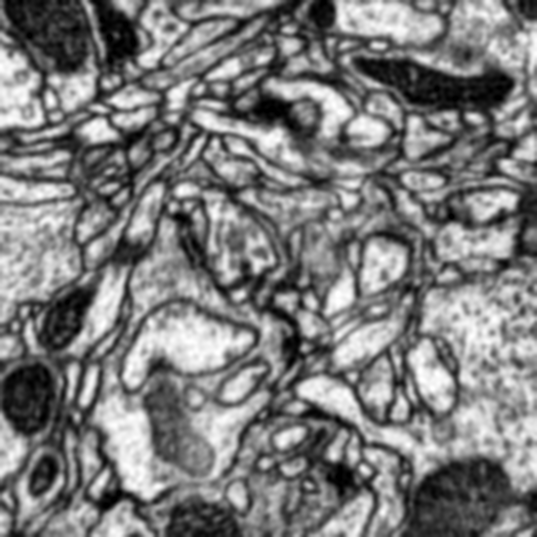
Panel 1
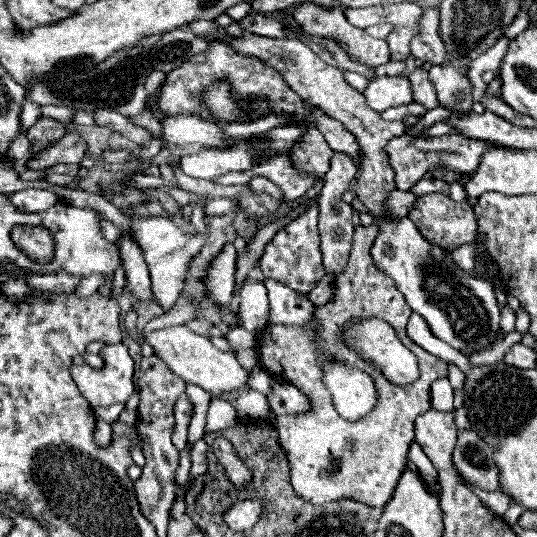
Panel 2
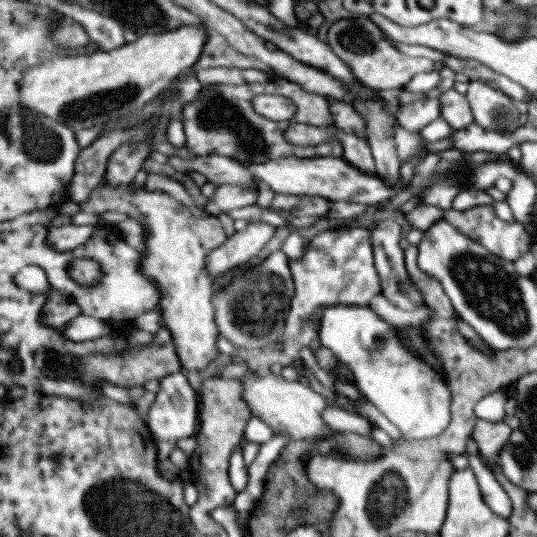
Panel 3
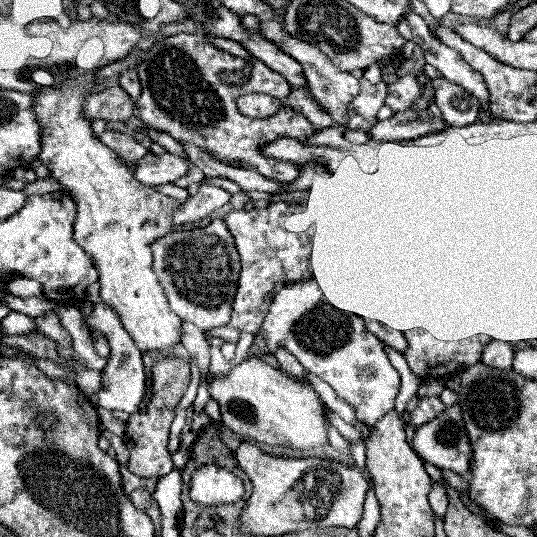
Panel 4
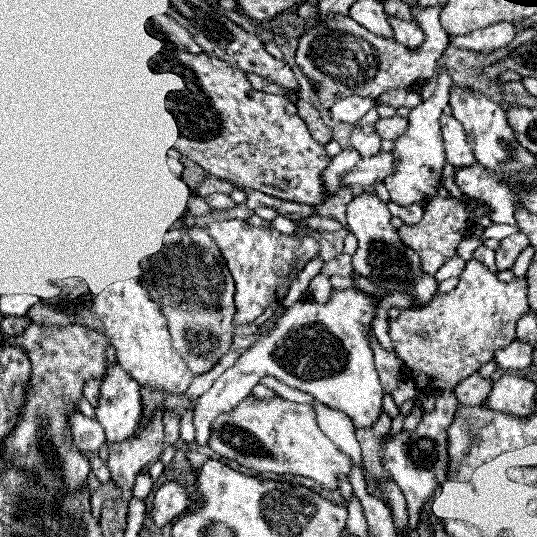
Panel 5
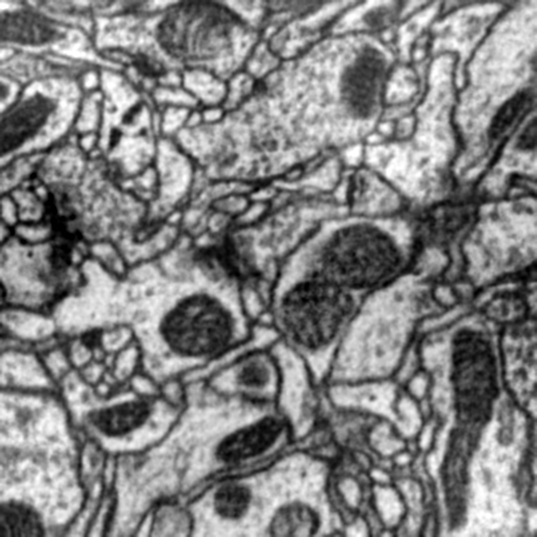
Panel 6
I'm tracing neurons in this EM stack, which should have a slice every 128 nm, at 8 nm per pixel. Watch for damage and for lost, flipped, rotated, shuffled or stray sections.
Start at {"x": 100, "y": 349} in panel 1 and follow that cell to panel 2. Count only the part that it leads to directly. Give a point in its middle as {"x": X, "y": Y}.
{"x": 456, "y": 377}

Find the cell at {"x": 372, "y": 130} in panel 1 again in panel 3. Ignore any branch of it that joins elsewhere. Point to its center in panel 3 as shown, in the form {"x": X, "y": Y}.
{"x": 331, "y": 177}

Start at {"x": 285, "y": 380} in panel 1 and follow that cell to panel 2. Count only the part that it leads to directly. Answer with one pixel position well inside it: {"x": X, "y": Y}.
{"x": 285, "y": 399}

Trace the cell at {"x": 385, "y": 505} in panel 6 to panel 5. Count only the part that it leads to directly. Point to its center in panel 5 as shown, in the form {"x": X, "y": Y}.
{"x": 144, "y": 482}

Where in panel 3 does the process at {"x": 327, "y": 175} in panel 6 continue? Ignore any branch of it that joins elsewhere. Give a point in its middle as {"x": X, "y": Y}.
{"x": 243, "y": 247}

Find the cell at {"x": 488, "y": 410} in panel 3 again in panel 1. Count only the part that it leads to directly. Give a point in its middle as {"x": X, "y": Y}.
{"x": 87, "y": 392}

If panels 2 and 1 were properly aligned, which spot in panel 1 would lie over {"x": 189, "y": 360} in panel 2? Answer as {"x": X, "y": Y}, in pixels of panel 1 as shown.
{"x": 352, "y": 358}

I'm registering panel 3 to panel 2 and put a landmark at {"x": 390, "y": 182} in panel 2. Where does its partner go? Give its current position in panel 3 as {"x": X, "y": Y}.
{"x": 437, "y": 199}

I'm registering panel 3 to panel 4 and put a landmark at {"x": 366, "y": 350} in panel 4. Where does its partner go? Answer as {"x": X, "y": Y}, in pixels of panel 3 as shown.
{"x": 422, "y": 368}

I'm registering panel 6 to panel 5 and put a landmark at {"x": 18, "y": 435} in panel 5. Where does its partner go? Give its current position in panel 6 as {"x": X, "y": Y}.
{"x": 503, "y": 416}

